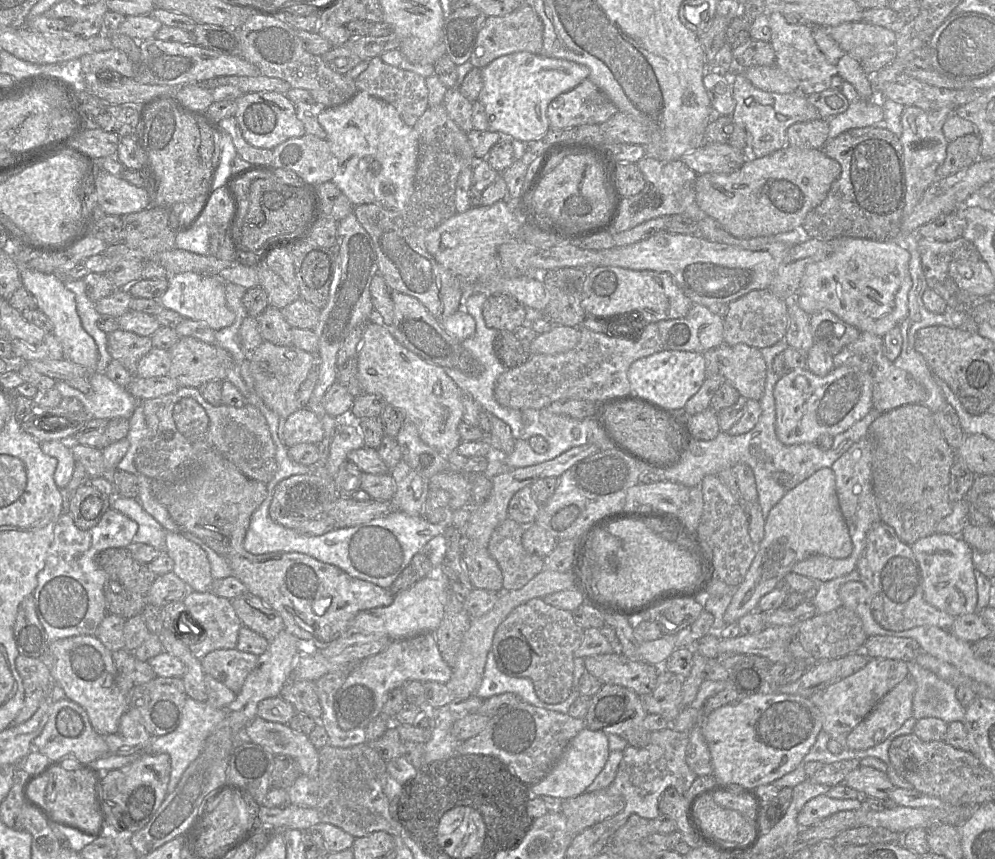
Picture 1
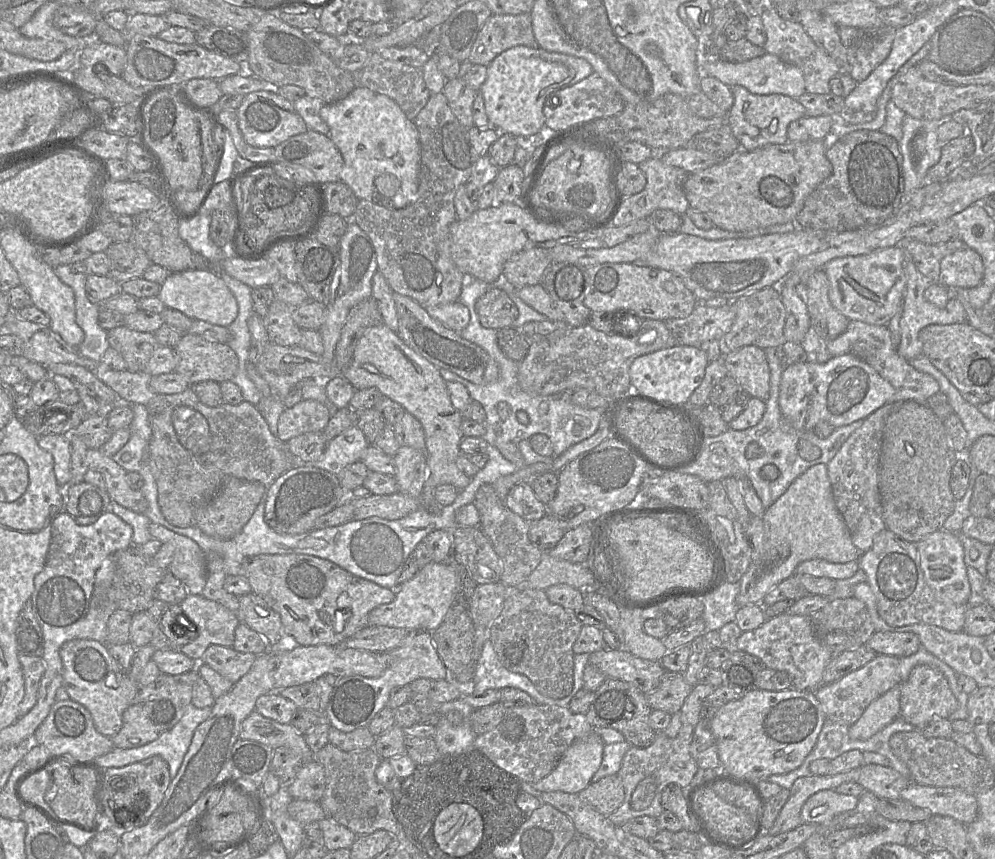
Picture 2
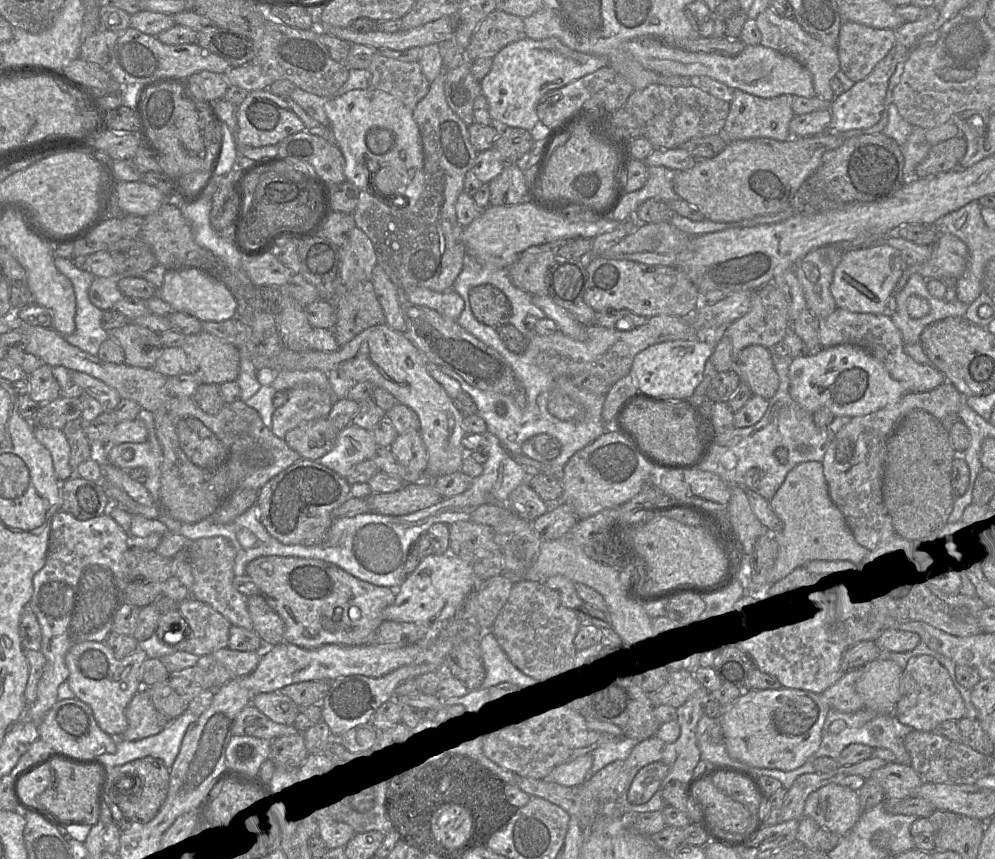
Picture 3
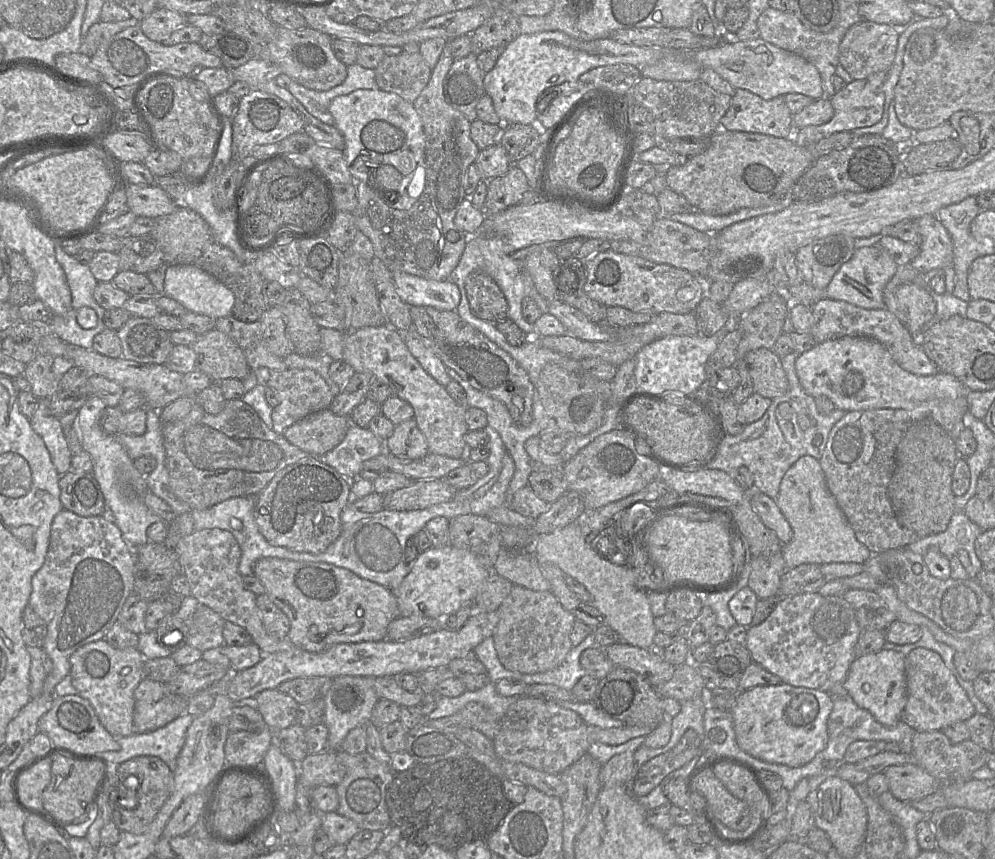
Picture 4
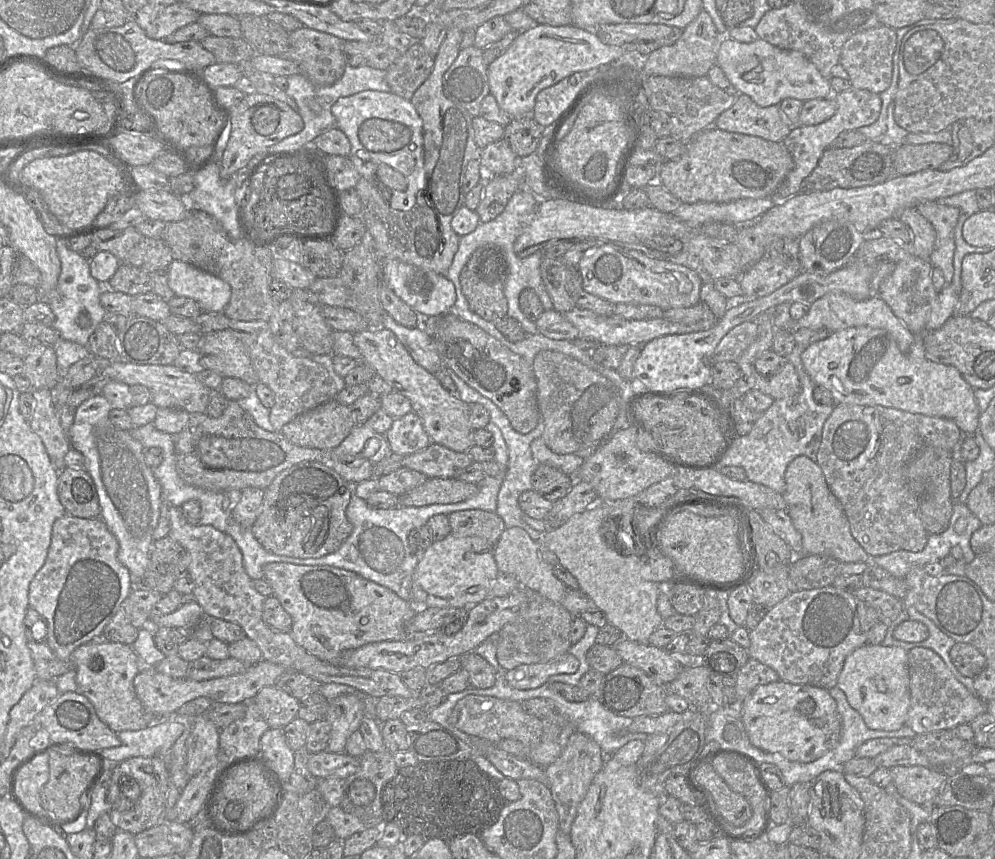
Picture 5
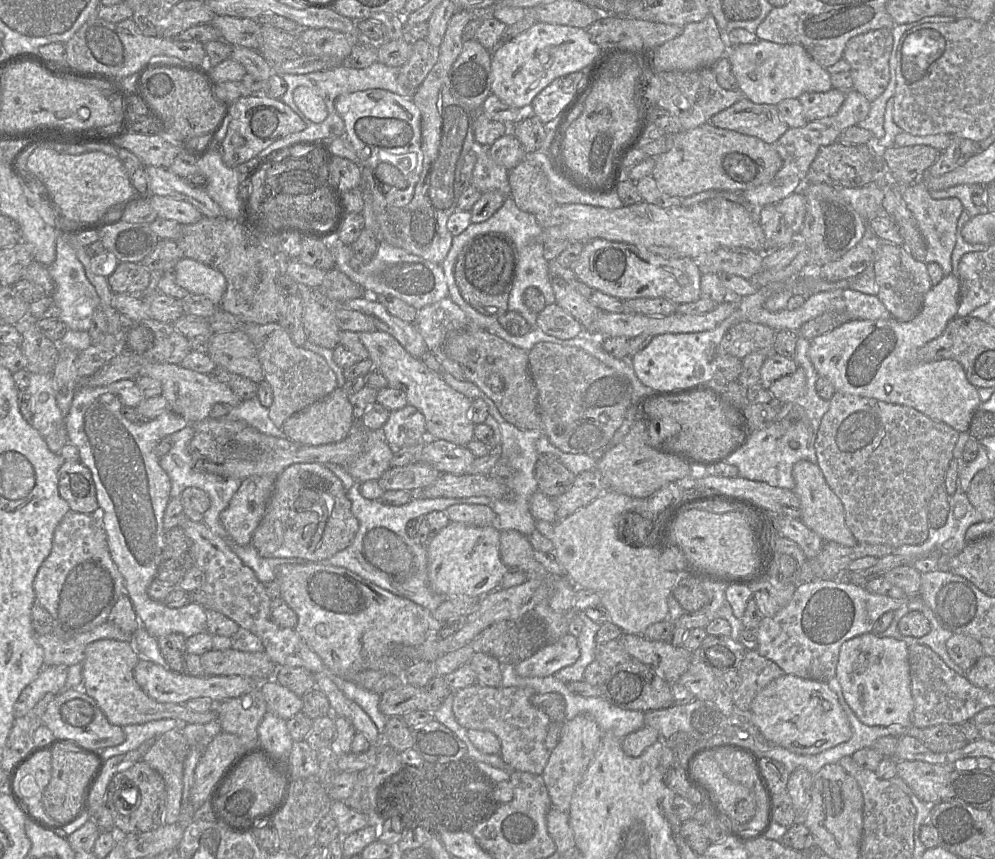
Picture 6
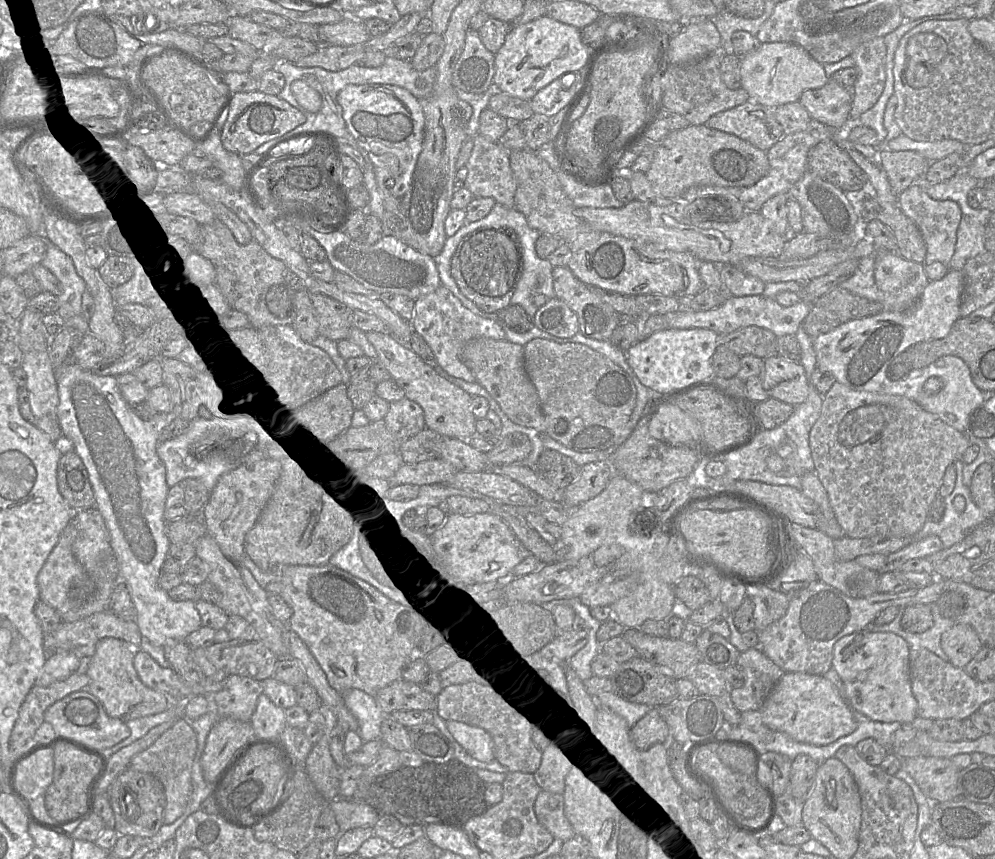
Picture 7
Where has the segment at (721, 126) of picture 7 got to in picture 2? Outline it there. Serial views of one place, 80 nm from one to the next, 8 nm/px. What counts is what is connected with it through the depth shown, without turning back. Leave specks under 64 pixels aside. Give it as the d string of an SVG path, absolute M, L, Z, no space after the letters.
M731 87L734 103L727 114L727 123L742 150L753 151L771 144L785 144L788 141L788 125L806 116L804 106L792 97L782 94L758 95L745 87Z

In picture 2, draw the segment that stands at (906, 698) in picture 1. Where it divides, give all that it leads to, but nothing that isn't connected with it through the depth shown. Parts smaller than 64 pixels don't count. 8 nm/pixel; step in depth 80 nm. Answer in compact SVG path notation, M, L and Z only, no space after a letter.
M900 687L891 688L872 701L861 717L849 727L851 740L868 740L900 717Z

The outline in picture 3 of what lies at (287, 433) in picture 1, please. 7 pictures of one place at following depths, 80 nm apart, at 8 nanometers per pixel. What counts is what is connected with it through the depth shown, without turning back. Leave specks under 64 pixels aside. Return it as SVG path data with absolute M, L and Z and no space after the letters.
M302 384L287 392L287 402L276 408L272 416L272 432L281 439L304 422L327 418L335 400L313 384Z

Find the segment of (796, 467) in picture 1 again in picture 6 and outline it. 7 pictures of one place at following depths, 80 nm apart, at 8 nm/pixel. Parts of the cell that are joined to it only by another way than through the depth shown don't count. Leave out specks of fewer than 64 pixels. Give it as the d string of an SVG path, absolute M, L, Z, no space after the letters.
M797 335L793 359L804 370L806 376L805 395L793 402L780 405L776 419L767 427L747 435L739 448L726 459L725 463L738 468L739 477L793 490L795 486L792 475L794 464L800 460L817 464L814 444L821 419L828 411L830 402L822 399L816 392L815 383L819 375L809 359L809 346L809 340Z

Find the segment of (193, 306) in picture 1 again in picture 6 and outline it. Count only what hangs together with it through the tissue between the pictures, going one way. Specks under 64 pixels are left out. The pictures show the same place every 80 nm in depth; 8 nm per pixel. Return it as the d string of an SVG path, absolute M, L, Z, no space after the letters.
M182 258L173 269L176 283L190 294L203 295L220 305L227 282L219 271L190 258Z

